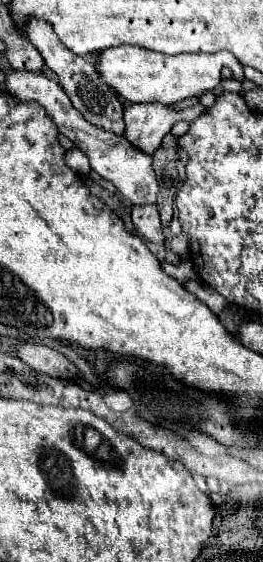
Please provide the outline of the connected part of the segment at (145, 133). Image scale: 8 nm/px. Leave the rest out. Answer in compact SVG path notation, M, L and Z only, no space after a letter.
M130 103L128 107L124 107L124 137L146 155L152 155L174 123L182 119L194 121L207 110L200 103L182 111L162 107L162 103Z

